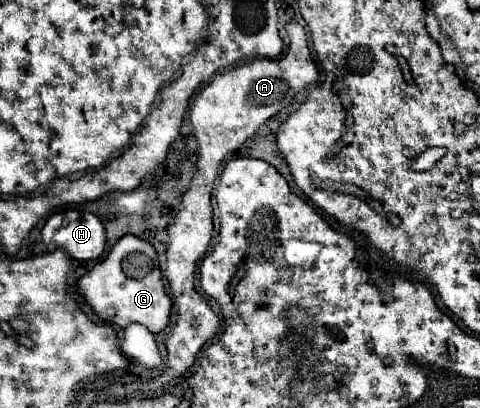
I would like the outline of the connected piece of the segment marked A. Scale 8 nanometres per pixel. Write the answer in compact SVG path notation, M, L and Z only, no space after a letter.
M290 22L286 26L288 36L290 36L290 46L284 58L280 60L266 60L266 58L258 58L252 62L246 62L238 68L232 68L228 72L218 74L212 84L208 84L190 104L190 122L194 128L194 138L198 142L198 164L196 164L196 174L190 182L190 188L182 194L182 206L174 218L174 222L168 226L168 250L166 250L166 278L170 284L170 294L176 302L178 308L178 320L176 326L172 328L172 334L166 340L166 374L170 378L176 378L180 374L184 374L196 360L196 354L202 350L202 346L214 338L216 328L218 328L218 316L212 312L212 308L208 306L208 302L194 290L194 270L196 270L196 262L206 254L214 226L212 226L212 184L218 176L218 166L220 162L230 154L236 152L250 136L256 134L256 130L274 114L278 114L280 110L284 110L286 106L290 106L294 102L294 98L298 96L300 90L304 90L308 84L314 84L318 80L318 70L316 64L312 62L310 50L308 50L308 36L304 32L304 28L298 22Z

